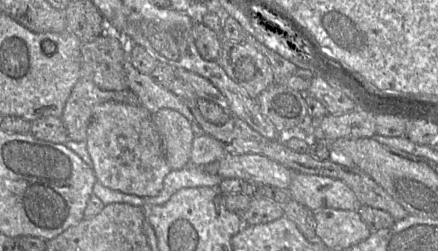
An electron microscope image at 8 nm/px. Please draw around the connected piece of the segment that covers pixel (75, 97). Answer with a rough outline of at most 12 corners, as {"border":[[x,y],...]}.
{"border":[[81,76],[60,117],[68,139],[86,142],[92,109],[141,105],[129,89],[102,90]]}

